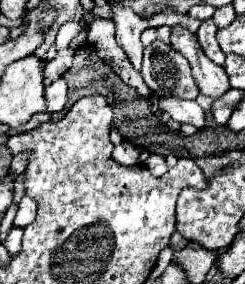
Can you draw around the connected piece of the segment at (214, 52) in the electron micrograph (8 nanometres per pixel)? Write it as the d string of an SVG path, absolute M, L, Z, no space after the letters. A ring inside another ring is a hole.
M212 18L208 20L202 20L200 24L200 30L198 30L198 40L200 40L200 46L204 50L204 54L216 62L218 66L224 66L224 60L226 60L226 54L220 50L218 42L216 42L216 24L212 22Z

